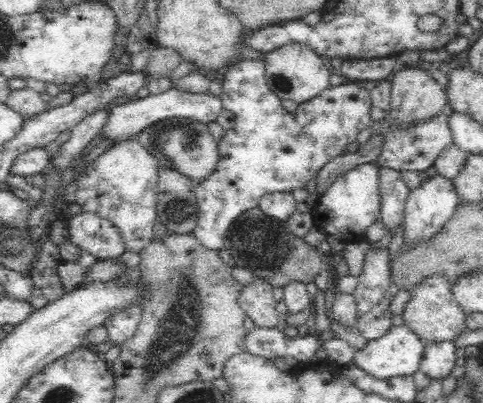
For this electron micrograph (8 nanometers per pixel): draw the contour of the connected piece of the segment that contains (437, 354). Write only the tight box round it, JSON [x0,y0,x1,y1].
[419,341,456,379]

